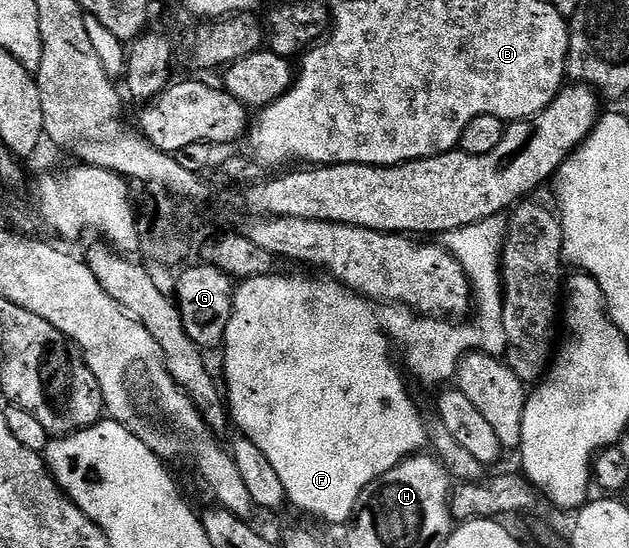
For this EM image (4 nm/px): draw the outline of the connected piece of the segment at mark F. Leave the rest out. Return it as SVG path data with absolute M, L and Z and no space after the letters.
M499 215L489 217L483 221L472 223L463 229L448 231L441 234L441 244L450 252L454 258L462 264L462 267L468 279L472 290L473 300L476 302L476 313L478 309L478 318L475 319L474 325L462 325L466 323L455 323L450 319L441 317L423 317L406 308L405 305L387 305L385 303L375 303L367 301L365 297L358 296L351 289L333 279L322 279L326 281L313 281L310 277L281 277L278 271L264 275L263 277L245 278L235 288L234 291L234 314L228 323L226 340L224 342L224 354L226 353L226 385L224 381L224 396L228 402L228 412L232 418L233 424L238 424L237 432L243 437L247 437L260 451L264 451L264 459L276 471L276 479L280 479L282 492L285 500L290 501L298 509L303 509L306 513L311 513L314 517L319 517L322 521L327 521L330 525L345 526L350 517L354 514L356 499L380 475L392 471L407 457L413 457L421 454L427 448L426 440L426 423L423 414L418 414L418 409L414 406L414 401L410 398L410 393L406 390L406 385L402 382L402 377L398 374L398 369L394 366L394 361L390 358L390 341L395 341L402 348L402 353L406 356L406 365L423 381L426 385L438 385L442 387L447 384L446 381L455 376L458 372L458 364L468 353L477 353L479 351L487 353L489 357L501 358L506 352L506 337L504 323L502 322L502 252L503 245L506 242L507 218Z

